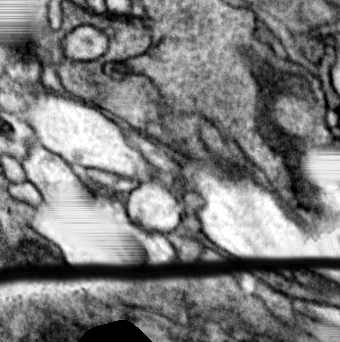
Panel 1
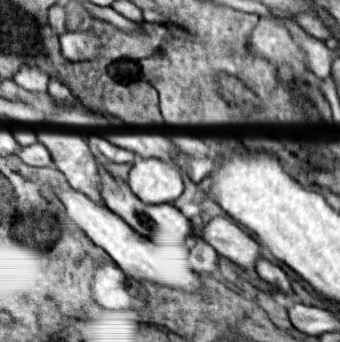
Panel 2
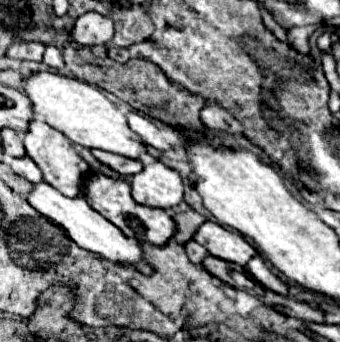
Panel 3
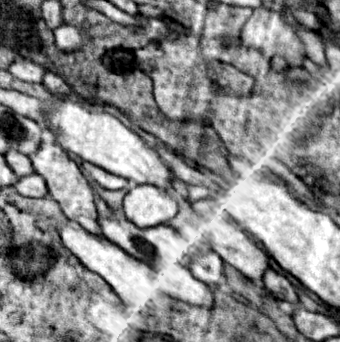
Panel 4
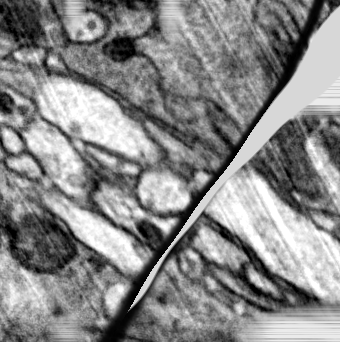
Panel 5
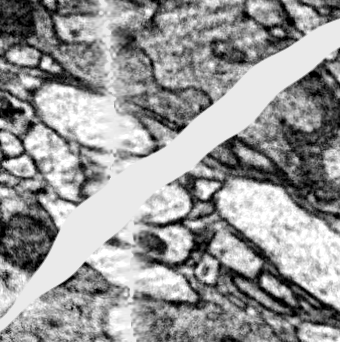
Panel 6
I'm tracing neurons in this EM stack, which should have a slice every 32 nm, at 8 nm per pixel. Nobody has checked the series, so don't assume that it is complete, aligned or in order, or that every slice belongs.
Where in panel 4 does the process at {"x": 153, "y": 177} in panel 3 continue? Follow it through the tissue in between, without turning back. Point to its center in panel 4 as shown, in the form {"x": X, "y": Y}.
{"x": 145, "y": 206}

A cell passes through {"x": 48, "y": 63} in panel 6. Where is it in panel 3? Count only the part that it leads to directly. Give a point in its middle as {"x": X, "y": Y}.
{"x": 53, "y": 54}

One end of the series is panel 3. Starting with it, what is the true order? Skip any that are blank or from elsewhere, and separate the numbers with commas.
3, 1, 5, 6, 2, 4

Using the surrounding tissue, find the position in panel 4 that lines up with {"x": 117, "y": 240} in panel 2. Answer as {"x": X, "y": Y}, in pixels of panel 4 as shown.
{"x": 111, "y": 265}

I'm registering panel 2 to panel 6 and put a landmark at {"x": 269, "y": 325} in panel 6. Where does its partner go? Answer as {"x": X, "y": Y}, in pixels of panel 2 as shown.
{"x": 263, "y": 308}

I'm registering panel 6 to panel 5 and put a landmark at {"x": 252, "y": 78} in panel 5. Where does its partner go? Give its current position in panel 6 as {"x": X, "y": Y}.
{"x": 240, "y": 65}

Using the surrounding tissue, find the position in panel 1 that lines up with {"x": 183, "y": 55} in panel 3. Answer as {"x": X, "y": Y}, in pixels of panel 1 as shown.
{"x": 179, "y": 67}

